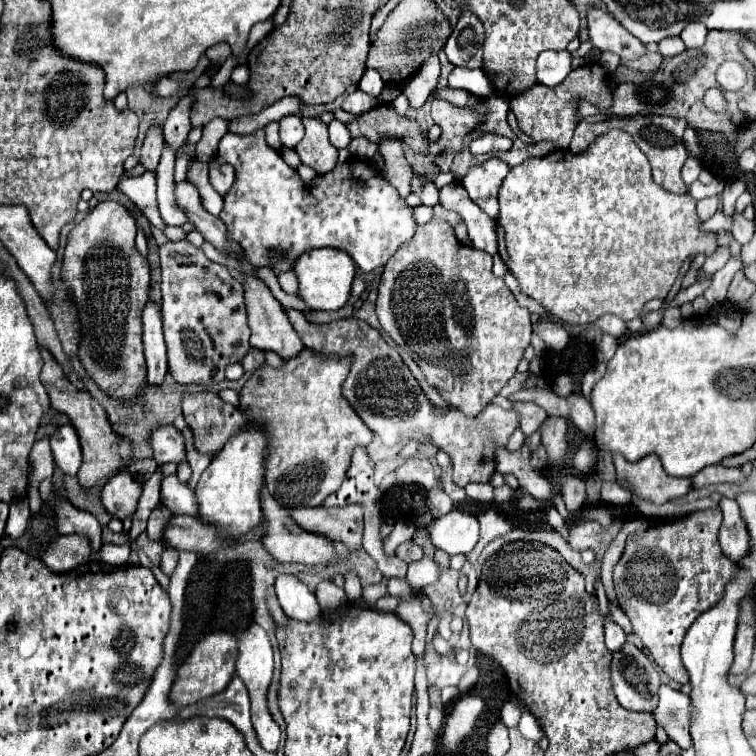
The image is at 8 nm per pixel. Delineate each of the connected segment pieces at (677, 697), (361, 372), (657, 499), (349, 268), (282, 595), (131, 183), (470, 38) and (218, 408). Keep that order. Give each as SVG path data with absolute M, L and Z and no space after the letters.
M660 686L660 702L658 708L654 710L656 724L664 726L668 732L668 738L674 740L680 750L692 748L692 738L690 738L690 698L678 690L672 690L670 686Z
M286 310L286 314L308 350L320 356L352 356L350 372L342 384L342 396L386 446L394 446L402 438L432 442L436 448L448 452L454 464L452 480L456 486L464 488L470 482L490 480L496 466L496 448L506 446L506 440L516 430L518 412L514 408L504 410L500 406L488 404L476 418L466 418L460 410L432 406L420 390L416 378L404 366L398 350L388 346L382 334L368 322L352 316L334 320L330 324L312 324L298 310Z
M612 454L612 460L618 466L618 478L628 486L632 482L632 490L654 504L686 496L692 488L690 480L668 476L656 454L650 454L638 462L626 462L622 454Z
M314 248L304 252L292 266L300 280L300 298L314 310L340 310L350 294L356 276L356 266L350 254L340 248Z
M282 574L276 580L276 594L288 618L294 618L300 622L312 622L322 614L322 608L314 592L298 576Z
M144 172L142 176L122 178L118 190L122 190L144 212L152 226L156 226L158 230L166 228L156 200L156 172Z
M460 10L458 24L450 34L444 52L454 66L466 68L482 68L482 42L484 28L482 22L468 10Z
M200 392L200 394L192 394L192 396L184 396L182 410L184 410L186 424L190 426L190 430L194 434L194 446L200 454L208 454L208 456L218 454L222 450L222 446L246 426L246 416L238 408L222 402L220 396L214 392Z

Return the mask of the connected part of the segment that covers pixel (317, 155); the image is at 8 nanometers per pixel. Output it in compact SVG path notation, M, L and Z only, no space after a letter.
M304 118L306 134L296 146L296 152L304 164L318 174L326 174L336 166L338 150L328 140L328 126L318 118Z

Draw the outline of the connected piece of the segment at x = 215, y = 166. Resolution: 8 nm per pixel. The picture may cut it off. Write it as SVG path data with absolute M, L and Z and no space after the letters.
M212 158L210 160L210 182L224 196L226 190L230 190L234 182L234 168L226 164L218 164L216 158Z

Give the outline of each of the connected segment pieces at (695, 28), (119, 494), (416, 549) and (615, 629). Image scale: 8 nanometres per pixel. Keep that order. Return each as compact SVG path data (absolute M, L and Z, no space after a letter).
M690 22L690 26L682 30L680 38L684 40L686 48L702 48L706 34L708 34L708 28L702 26L702 22Z
M118 472L110 476L108 482L104 484L100 492L100 502L112 516L124 520L126 516L136 512L140 494L142 494L142 484L132 474Z
M404 542L396 548L396 556L410 564L410 562L416 562L422 558L422 548L416 542Z
M606 616L604 632L606 632L606 648L608 648L612 654L616 654L618 650L622 650L622 646L626 644L626 634L620 630L618 624L612 622L610 616Z

